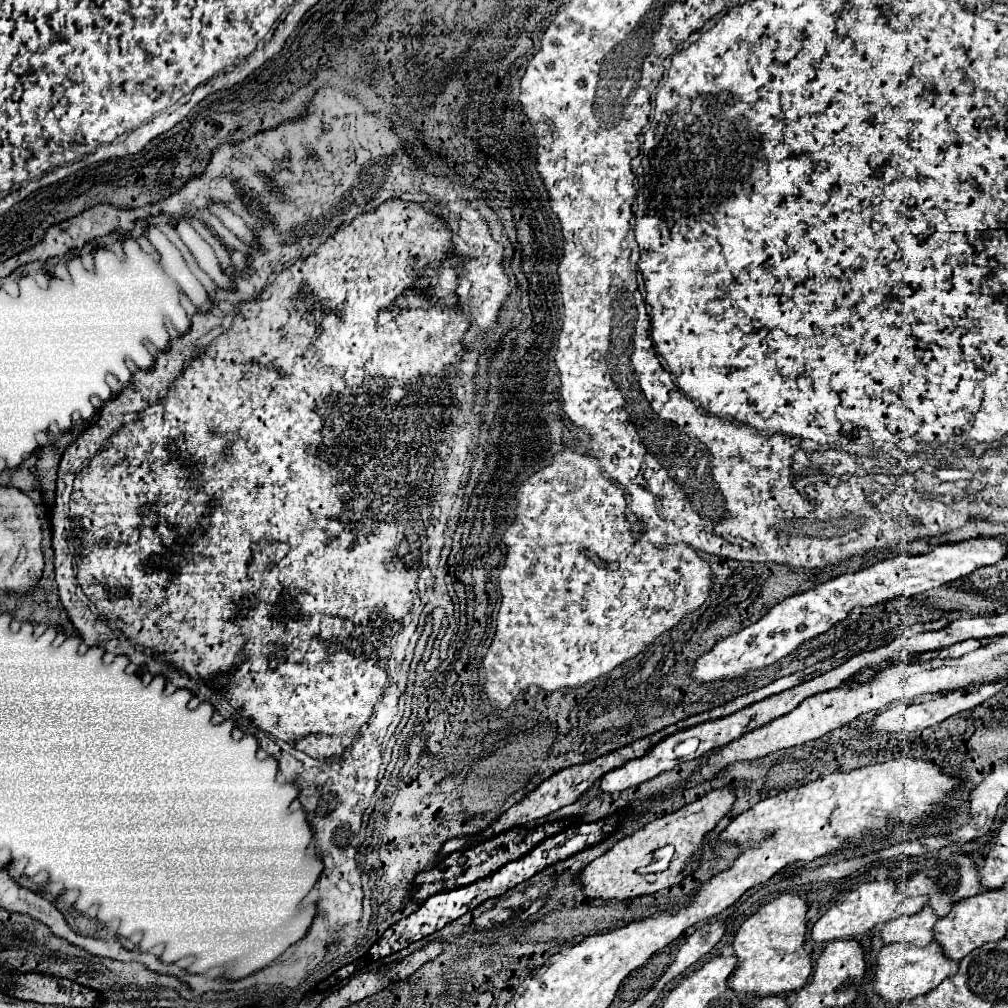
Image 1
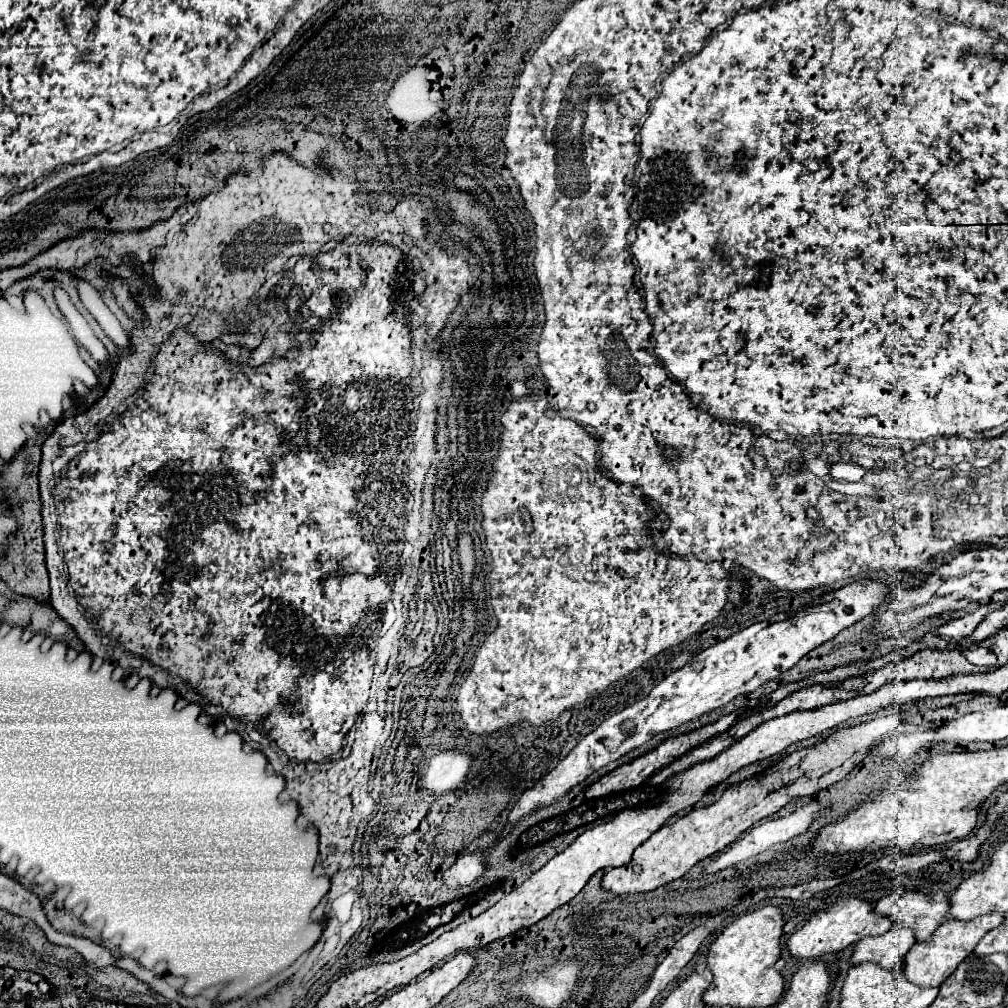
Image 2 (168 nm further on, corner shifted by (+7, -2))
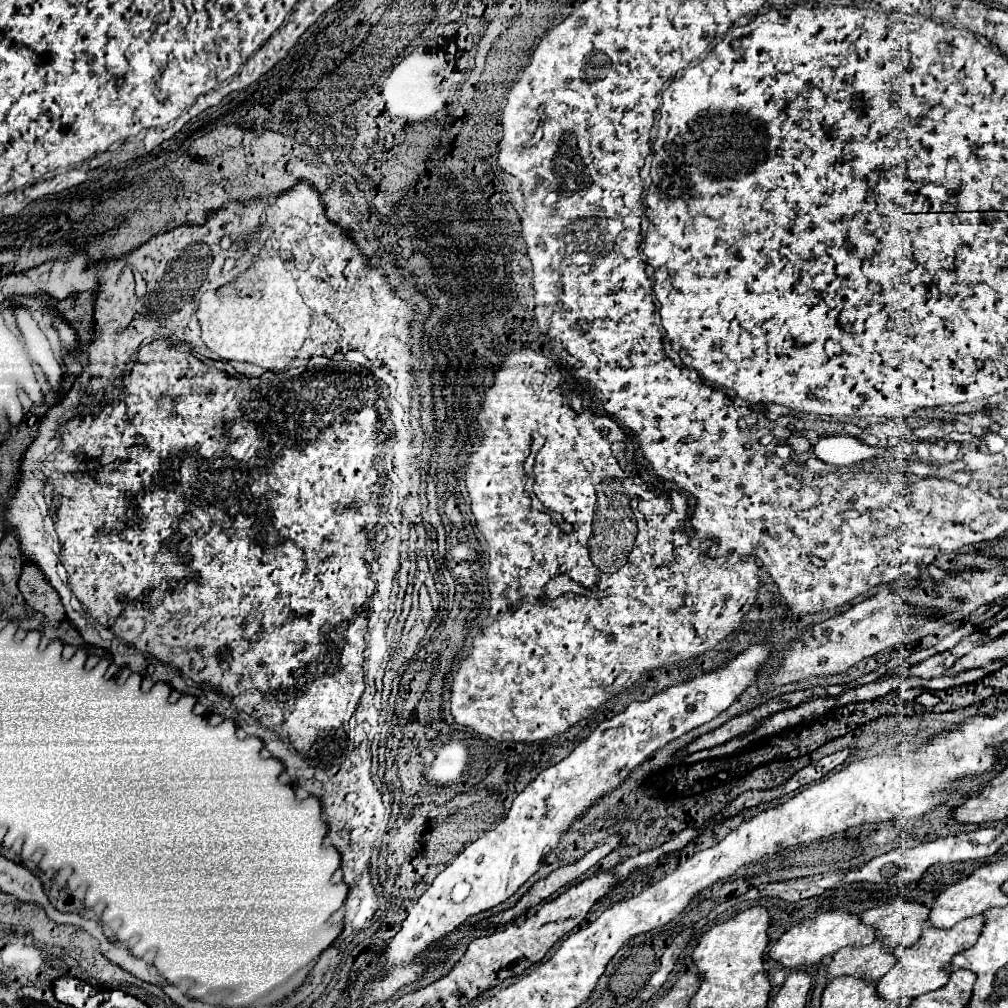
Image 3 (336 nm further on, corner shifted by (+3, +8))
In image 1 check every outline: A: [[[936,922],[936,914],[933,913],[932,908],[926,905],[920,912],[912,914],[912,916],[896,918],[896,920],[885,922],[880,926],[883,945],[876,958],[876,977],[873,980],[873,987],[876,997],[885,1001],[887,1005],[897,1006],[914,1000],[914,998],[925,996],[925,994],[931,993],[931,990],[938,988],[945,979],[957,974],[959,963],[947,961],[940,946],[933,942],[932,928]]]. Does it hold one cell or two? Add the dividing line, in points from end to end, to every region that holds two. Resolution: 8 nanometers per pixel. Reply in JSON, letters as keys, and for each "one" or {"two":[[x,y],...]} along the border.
{"A":{"two":[[932,941],[922,946],[910,946],[900,942],[883,945]]}}

